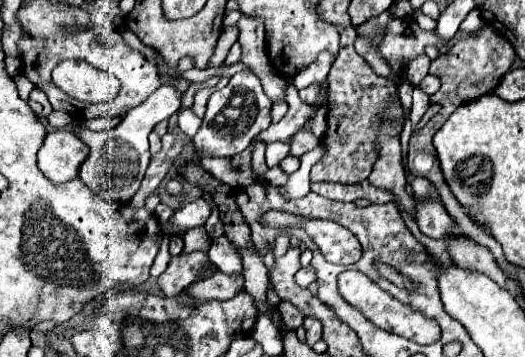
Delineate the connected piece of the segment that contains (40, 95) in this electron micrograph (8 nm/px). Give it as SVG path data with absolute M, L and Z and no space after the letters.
M34 87L29 94L29 98L38 101L43 106L43 111L41 112L41 115L43 116L43 119L46 119L53 109L45 93L43 93L43 91L41 91L39 88Z

